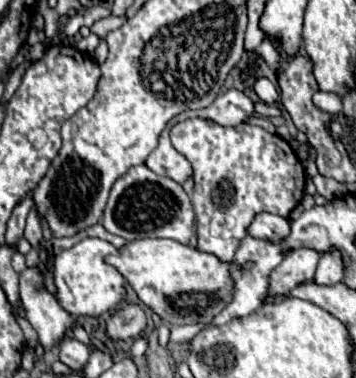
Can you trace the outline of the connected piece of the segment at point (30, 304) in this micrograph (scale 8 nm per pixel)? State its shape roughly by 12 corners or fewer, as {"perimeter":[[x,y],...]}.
{"perimeter":[[37,268],[19,274],[19,296],[43,350],[75,324]]}

